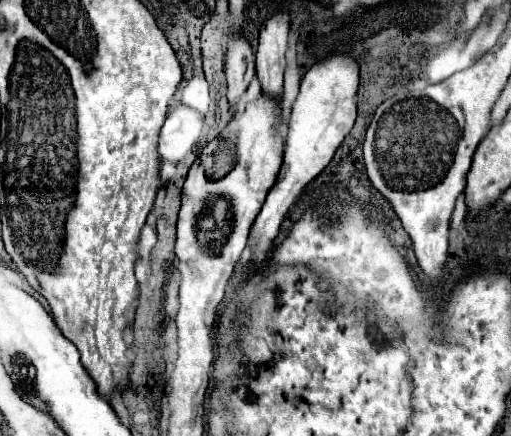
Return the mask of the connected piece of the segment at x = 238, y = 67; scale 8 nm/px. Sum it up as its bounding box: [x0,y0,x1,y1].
[226,33,256,107]

